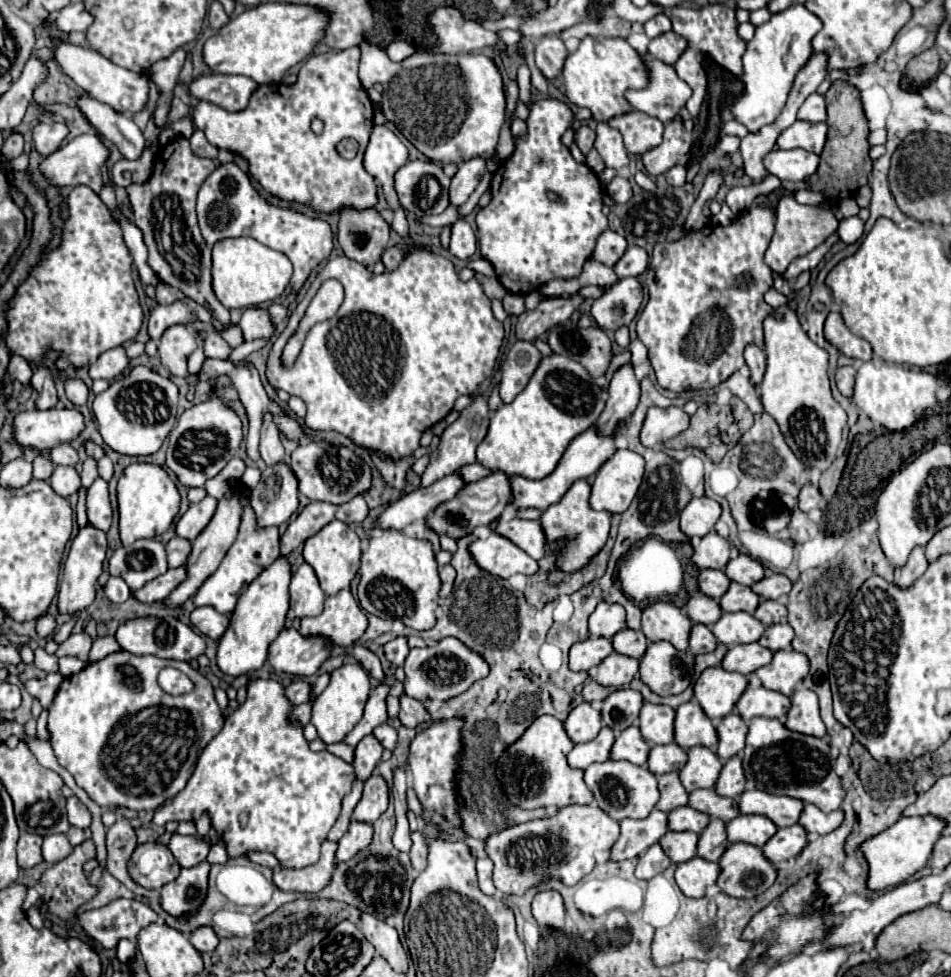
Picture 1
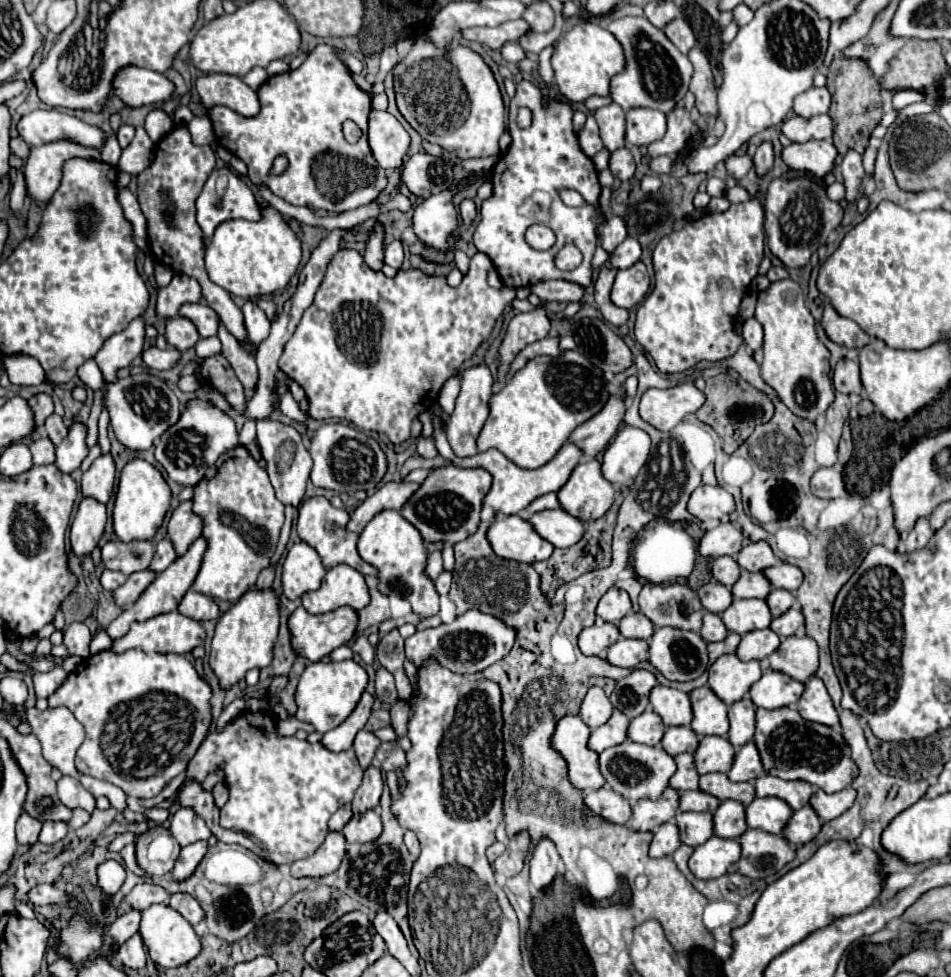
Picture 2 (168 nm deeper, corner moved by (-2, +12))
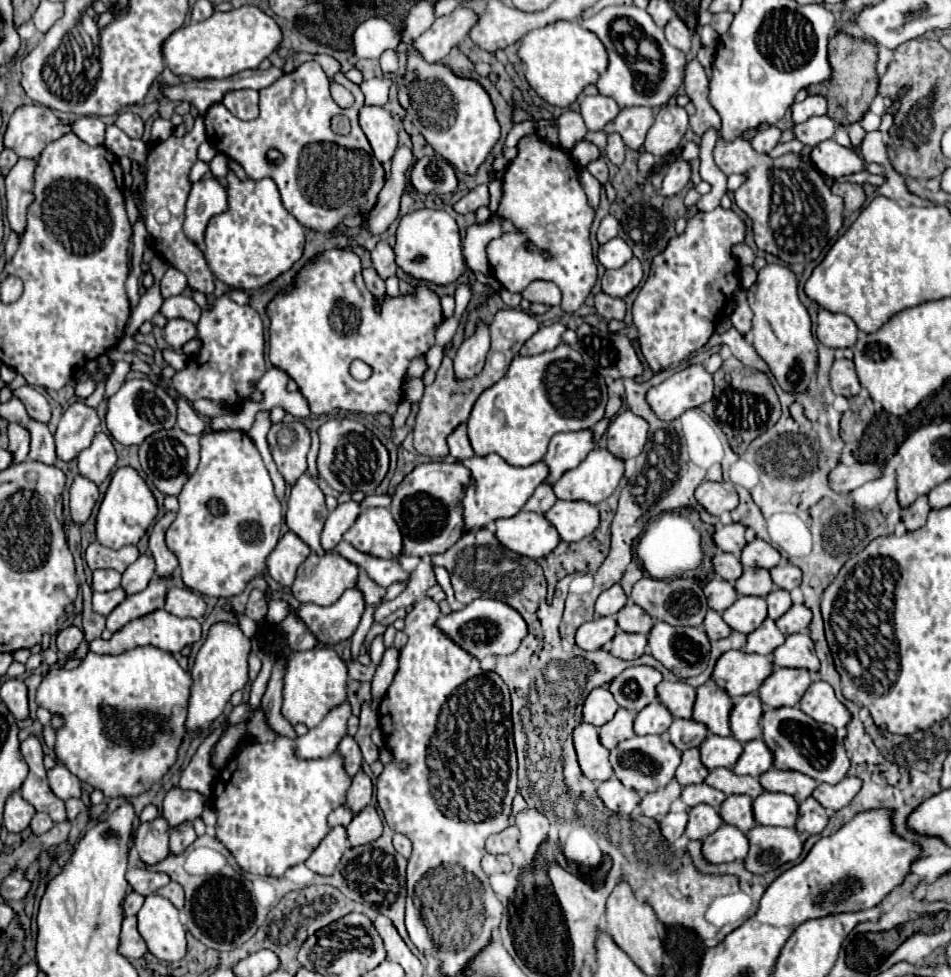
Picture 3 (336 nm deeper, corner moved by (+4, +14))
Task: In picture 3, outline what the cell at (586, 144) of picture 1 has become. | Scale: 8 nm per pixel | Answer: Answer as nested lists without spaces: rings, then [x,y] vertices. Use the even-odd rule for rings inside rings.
[[[581,140],[573,146],[571,150],[571,156],[581,164],[581,166],[587,166],[591,160],[595,160],[599,156],[599,150],[593,142],[587,142],[587,140]]]

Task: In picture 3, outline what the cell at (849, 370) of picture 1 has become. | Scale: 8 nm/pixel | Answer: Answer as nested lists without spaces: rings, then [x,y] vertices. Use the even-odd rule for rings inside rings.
[[[841,358],[841,360],[833,362],[831,388],[833,388],[835,394],[841,394],[845,398],[851,398],[851,396],[859,394],[861,386],[859,386],[859,380],[857,380],[857,374],[855,374],[853,360]]]

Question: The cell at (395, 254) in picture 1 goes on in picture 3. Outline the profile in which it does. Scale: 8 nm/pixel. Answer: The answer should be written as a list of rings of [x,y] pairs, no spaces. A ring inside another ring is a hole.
[[[377,242],[375,250],[371,252],[371,266],[377,270],[377,274],[385,280],[389,276],[397,274],[397,264],[393,256],[393,248],[387,242]]]

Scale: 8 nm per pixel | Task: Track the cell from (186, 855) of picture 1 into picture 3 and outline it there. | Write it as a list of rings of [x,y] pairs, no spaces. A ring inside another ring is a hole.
[[[173,788],[163,800],[163,818],[169,822],[171,828],[177,828],[179,824],[195,822],[197,818],[201,818],[203,808],[205,798],[201,794]]]

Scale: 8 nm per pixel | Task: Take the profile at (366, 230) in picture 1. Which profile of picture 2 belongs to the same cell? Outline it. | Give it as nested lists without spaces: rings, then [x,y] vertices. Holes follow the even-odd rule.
[[[375,226],[371,232],[371,240],[367,242],[367,252],[365,252],[365,264],[379,272],[383,268],[383,226]]]

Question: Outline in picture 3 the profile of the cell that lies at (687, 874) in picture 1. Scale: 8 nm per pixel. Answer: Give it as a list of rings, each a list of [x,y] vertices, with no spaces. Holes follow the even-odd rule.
[[[723,824],[721,828],[717,828],[717,832],[709,834],[703,840],[701,854],[711,864],[723,864],[723,862],[743,860],[747,856],[747,850],[749,842],[745,834],[735,826]]]

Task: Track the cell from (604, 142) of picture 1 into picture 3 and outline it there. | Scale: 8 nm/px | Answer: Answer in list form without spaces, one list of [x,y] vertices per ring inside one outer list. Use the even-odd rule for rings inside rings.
[[[585,96],[581,100],[581,116],[587,124],[587,130],[591,132],[597,132],[597,130],[603,130],[603,126],[607,122],[611,122],[617,114],[619,114],[619,106],[613,98],[607,98],[607,96]]]

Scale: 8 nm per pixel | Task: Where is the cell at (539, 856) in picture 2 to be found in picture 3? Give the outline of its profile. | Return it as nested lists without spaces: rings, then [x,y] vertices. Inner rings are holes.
[[[529,808],[517,816],[515,826],[519,828],[519,848],[527,860],[527,866],[533,866],[539,846],[549,836],[549,820],[537,810]]]

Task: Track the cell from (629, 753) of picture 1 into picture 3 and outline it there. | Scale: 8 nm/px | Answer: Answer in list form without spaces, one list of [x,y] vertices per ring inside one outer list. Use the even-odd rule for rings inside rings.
[[[653,702],[649,704],[649,708],[645,708],[645,712],[639,712],[635,716],[633,730],[635,734],[643,734],[643,736],[645,734],[665,734],[671,722],[673,722],[673,716],[669,714],[669,710],[661,702]]]

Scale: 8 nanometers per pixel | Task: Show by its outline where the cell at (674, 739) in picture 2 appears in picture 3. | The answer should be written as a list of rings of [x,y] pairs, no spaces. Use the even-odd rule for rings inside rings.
[[[673,720],[673,724],[667,730],[667,736],[671,744],[683,752],[701,746],[701,742],[707,736],[707,728],[695,720]]]

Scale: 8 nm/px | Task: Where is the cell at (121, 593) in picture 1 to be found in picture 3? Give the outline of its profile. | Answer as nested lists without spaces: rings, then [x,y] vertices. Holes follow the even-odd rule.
[[[95,570],[93,572],[93,590],[107,592],[115,590],[121,584],[121,574],[117,570]]]

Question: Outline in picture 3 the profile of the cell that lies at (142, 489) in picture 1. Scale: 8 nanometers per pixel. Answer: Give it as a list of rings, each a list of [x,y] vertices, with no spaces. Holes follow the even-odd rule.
[[[131,466],[117,468],[117,472],[111,476],[111,484],[107,488],[107,494],[99,506],[97,514],[97,540],[103,546],[109,548],[121,548],[125,544],[137,544],[147,528],[153,524],[157,516],[157,502],[145,480],[139,476],[139,472]]]

